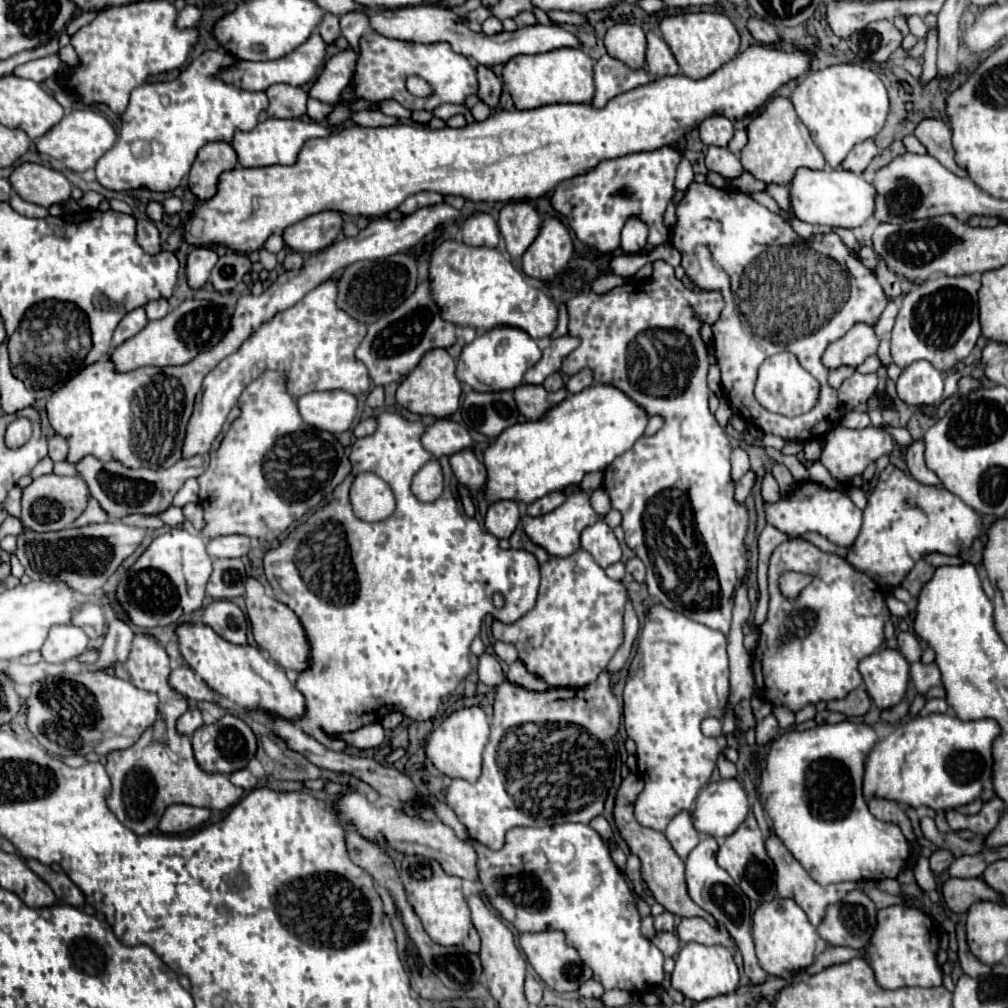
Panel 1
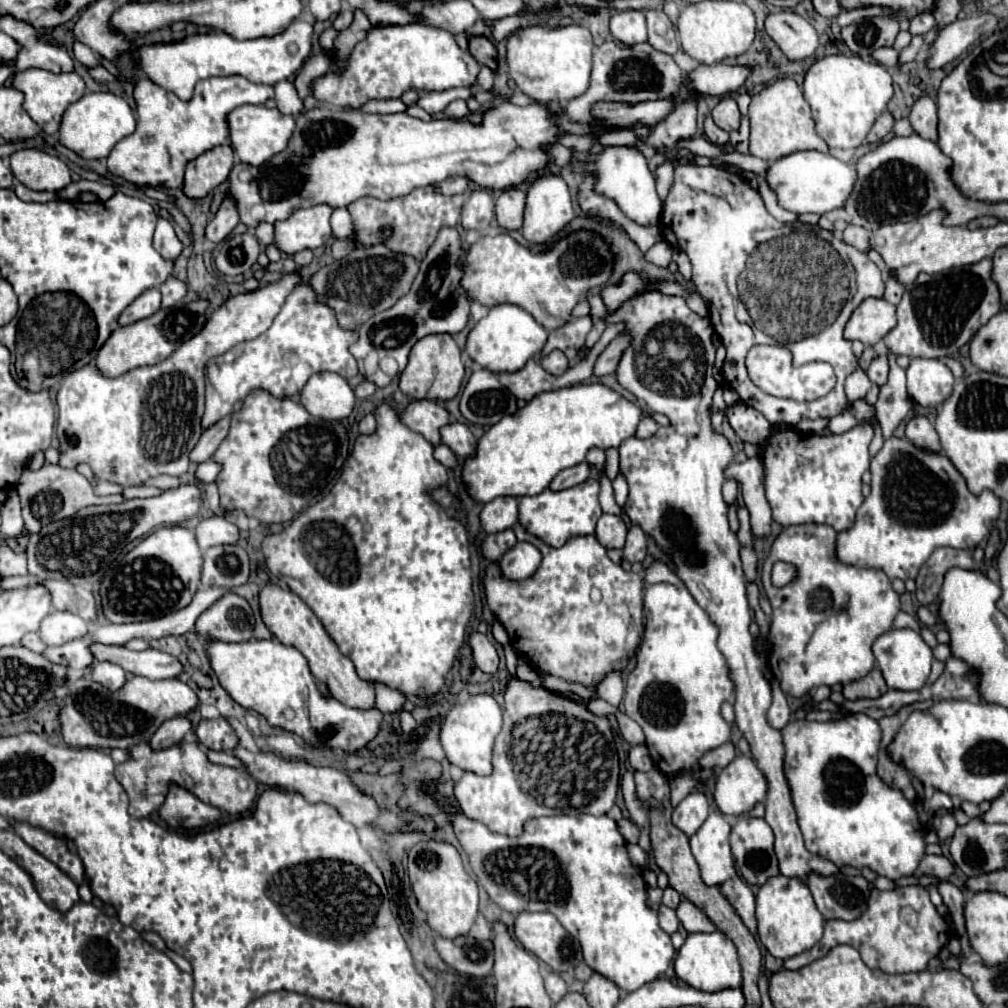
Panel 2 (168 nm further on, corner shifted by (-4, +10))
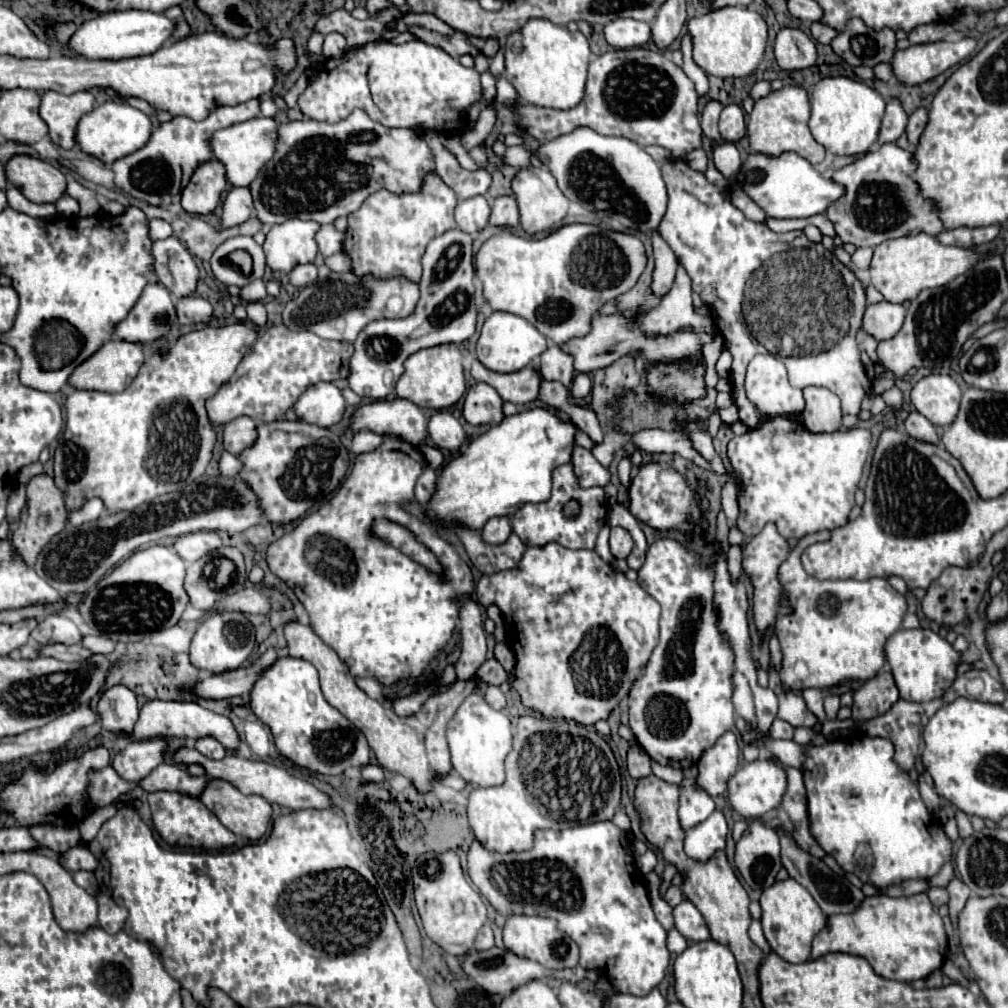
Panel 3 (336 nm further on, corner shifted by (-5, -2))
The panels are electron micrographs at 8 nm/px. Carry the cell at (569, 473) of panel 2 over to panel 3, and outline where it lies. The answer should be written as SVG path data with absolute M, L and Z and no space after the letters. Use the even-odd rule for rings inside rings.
M574 446L572 450L572 464L574 472L578 474L580 486L590 488L590 486L606 486L610 482L610 470L604 468L588 450L582 446Z

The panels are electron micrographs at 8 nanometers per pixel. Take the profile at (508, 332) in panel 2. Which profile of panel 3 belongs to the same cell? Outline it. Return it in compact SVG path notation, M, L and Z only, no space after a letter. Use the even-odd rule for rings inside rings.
M492 312L482 326L476 354L478 354L478 360L494 372L514 372L528 366L546 348L548 348L546 338L528 320L510 312Z

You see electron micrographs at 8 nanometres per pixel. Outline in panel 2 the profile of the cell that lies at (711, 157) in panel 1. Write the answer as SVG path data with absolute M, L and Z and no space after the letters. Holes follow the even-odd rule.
M711 116L705 118L705 134L707 134L707 138L709 138L711 144L725 146L729 142L729 134L725 130L721 130L719 126L715 126L715 122L711 120Z

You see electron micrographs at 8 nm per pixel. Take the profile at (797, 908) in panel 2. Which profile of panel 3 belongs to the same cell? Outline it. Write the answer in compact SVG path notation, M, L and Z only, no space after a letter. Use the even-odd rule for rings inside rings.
M786 878L762 892L760 906L762 906L762 928L770 948L792 964L806 962L810 958L812 938L826 926L826 916L816 904L816 900L810 896L810 892L794 878Z

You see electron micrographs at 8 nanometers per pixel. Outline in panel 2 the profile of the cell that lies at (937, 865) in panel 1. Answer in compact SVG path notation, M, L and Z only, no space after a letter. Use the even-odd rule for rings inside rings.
M931 854L931 856L925 856L915 872L915 876L921 876L921 874L929 874L929 876L937 876L941 880L947 880L951 874L953 874L955 866L949 858L945 856L937 856L937 854Z

